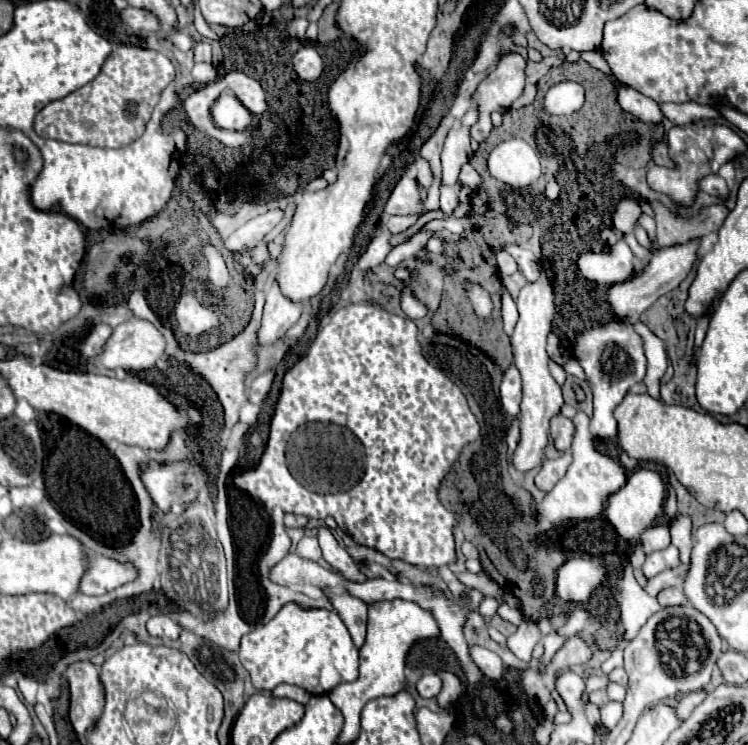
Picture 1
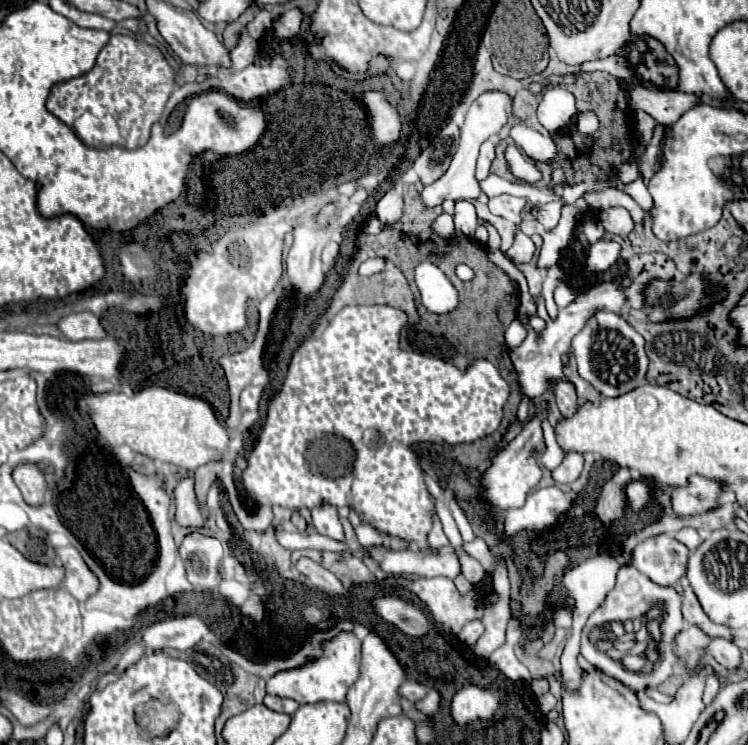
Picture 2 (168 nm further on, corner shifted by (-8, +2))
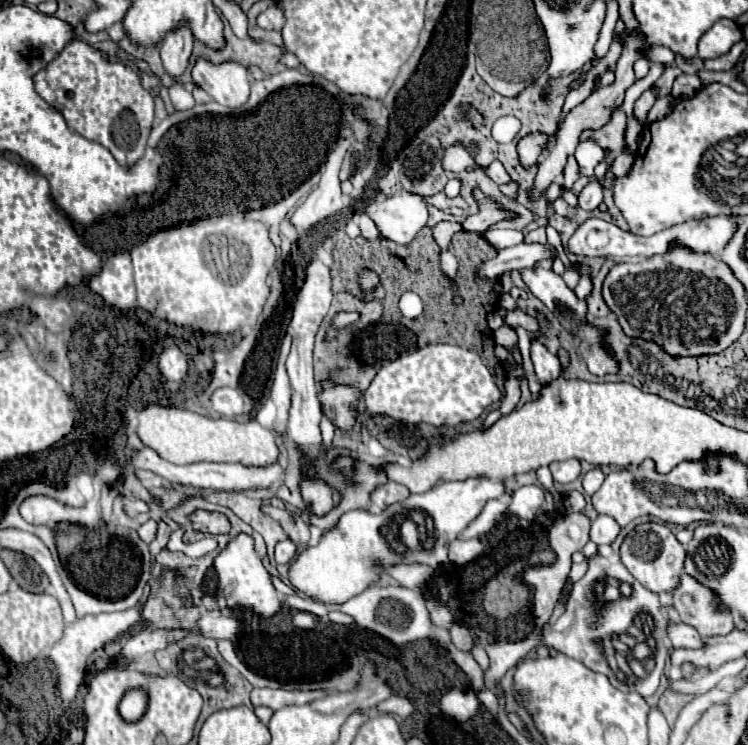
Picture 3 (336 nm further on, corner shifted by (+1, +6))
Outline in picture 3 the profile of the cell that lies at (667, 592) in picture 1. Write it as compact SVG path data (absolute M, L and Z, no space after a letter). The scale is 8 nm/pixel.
M682 574L680 586L674 590L674 608L684 624L694 626L702 636L724 636L732 632L732 614L716 612L718 600L702 588L692 576Z

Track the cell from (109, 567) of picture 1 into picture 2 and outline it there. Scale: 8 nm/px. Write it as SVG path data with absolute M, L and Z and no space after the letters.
M71 546L55 548L57 560L65 568L63 576L63 588L67 588L79 602L85 602L91 594L97 592L97 578L89 572L79 552Z

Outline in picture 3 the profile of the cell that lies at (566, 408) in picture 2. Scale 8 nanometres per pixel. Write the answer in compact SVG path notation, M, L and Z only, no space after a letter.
M532 342L530 346L532 350L532 362L534 362L534 370L536 370L536 376L540 380L542 386L558 380L562 376L562 366L560 366L560 360L558 356L550 354L542 342Z

